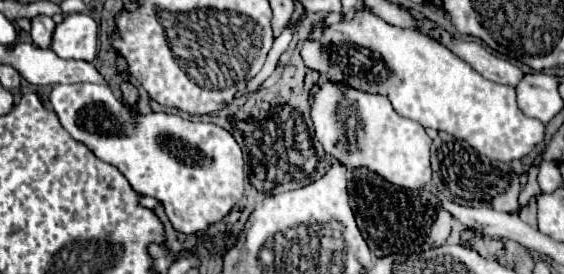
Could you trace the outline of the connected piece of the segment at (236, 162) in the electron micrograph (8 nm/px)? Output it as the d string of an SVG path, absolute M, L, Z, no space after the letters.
M57 84L49 94L49 102L57 112L63 128L83 142L99 160L113 164L129 180L129 184L145 196L157 198L183 234L207 230L219 222L243 196L243 152L235 138L221 126L211 122L193 122L169 112L133 112L117 100L107 84Z

